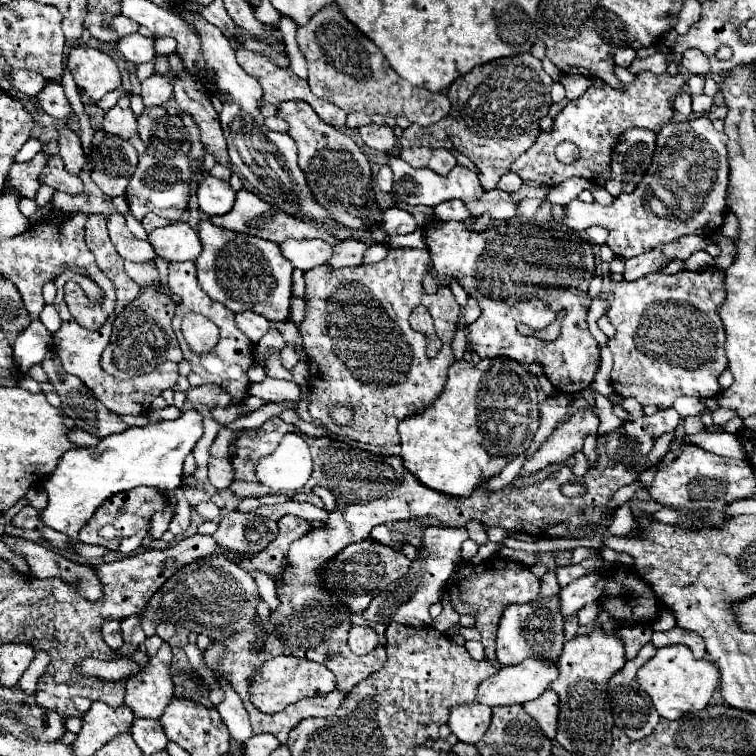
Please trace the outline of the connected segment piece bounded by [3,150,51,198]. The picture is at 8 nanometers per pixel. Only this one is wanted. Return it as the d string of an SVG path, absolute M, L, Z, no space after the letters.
M41 150L41 152L37 152L37 156L35 156L33 160L29 160L29 162L14 163L9 169L7 184L3 192L5 192L7 188L15 188L15 190L19 190L23 196L35 198L37 190L41 188L41 184L39 184L39 174L41 174L41 170L45 168L49 156L51 156L51 154L49 154L47 150Z

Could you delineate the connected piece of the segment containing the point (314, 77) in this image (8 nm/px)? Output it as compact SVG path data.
M335 2L321 8L307 24L297 28L297 44L307 60L309 88L315 92L315 96L339 106L347 114L363 112L381 116L389 114L393 118L405 116L409 122L419 126L429 126L445 116L447 96L413 86L397 76L373 40L349 24Z

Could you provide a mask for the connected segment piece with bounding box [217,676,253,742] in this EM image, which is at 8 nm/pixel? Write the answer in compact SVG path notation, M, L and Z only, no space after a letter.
M223 676L223 680L219 680L219 682L221 682L221 688L225 690L225 700L217 706L217 710L219 710L225 726L229 728L229 734L235 740L245 742L247 738L253 736L251 724L249 724L249 718L247 718L247 710L241 704L241 698L233 690L233 686L227 682L227 678Z

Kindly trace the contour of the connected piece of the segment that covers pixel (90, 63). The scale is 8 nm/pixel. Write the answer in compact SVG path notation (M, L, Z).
M75 46L67 56L67 68L71 70L77 86L99 102L107 92L121 86L121 72L117 62L107 54L91 46Z

